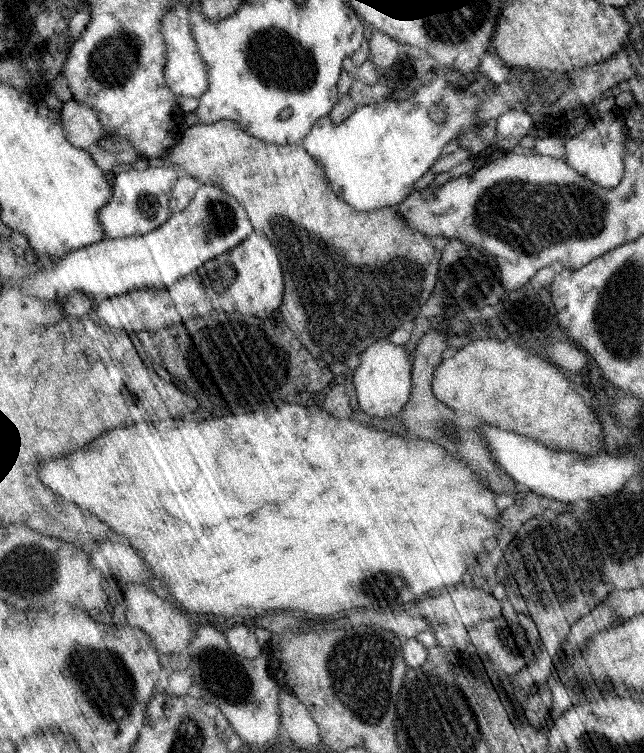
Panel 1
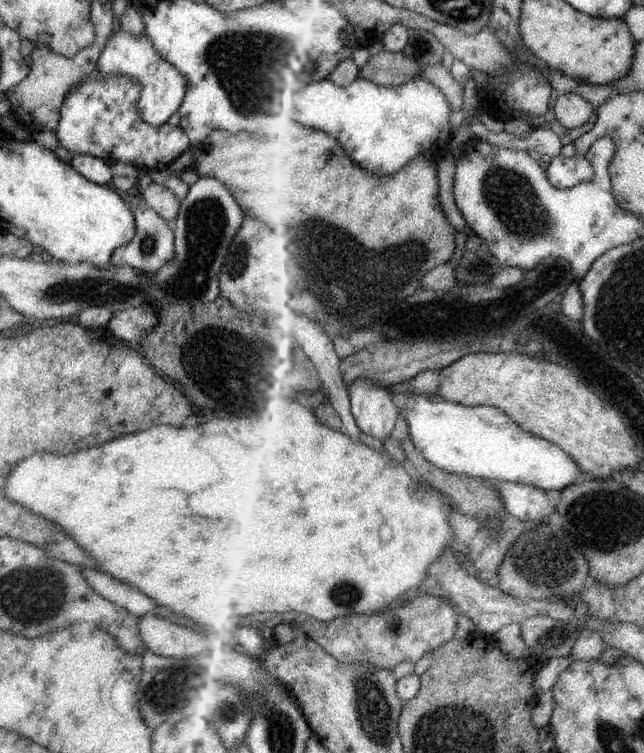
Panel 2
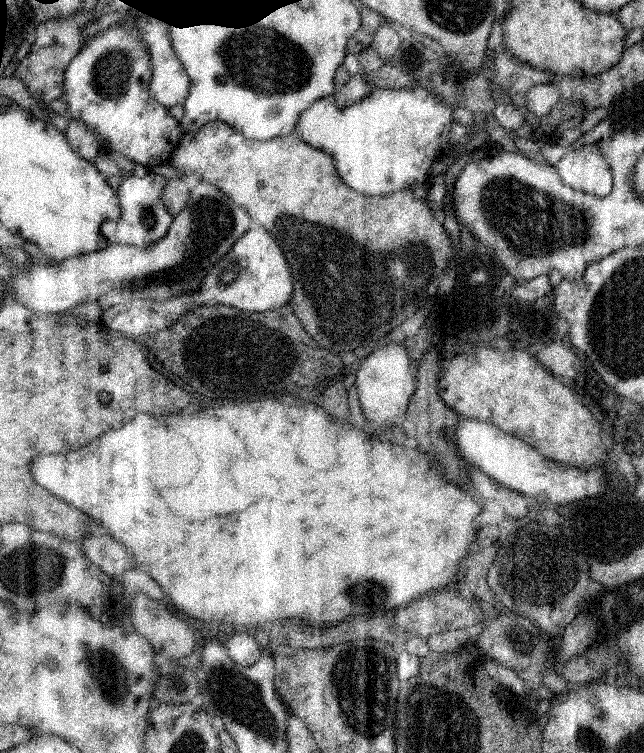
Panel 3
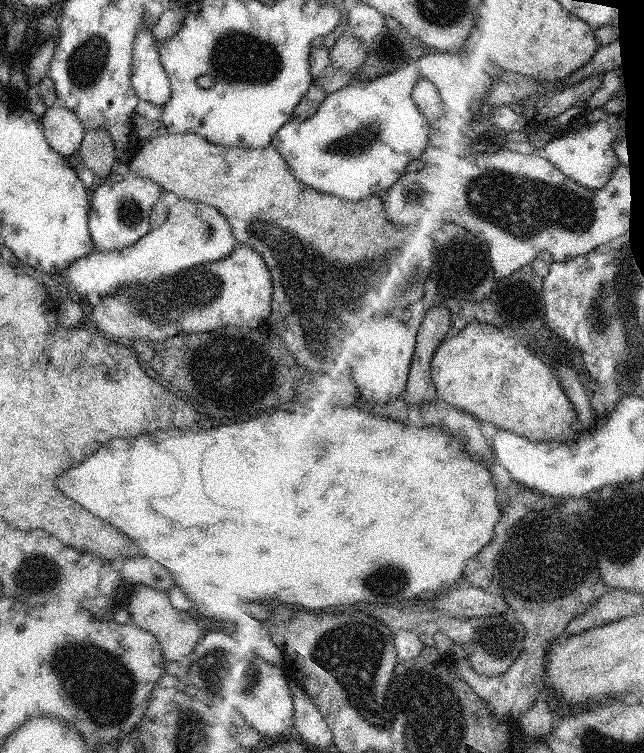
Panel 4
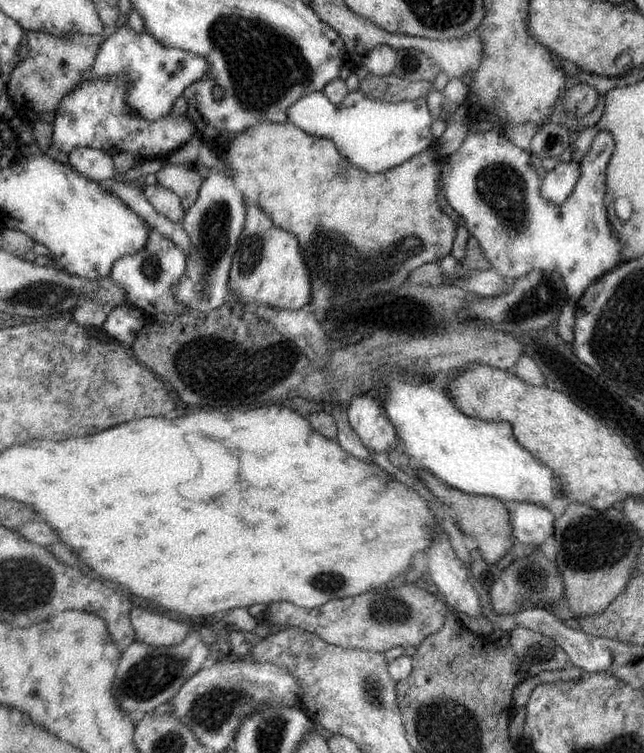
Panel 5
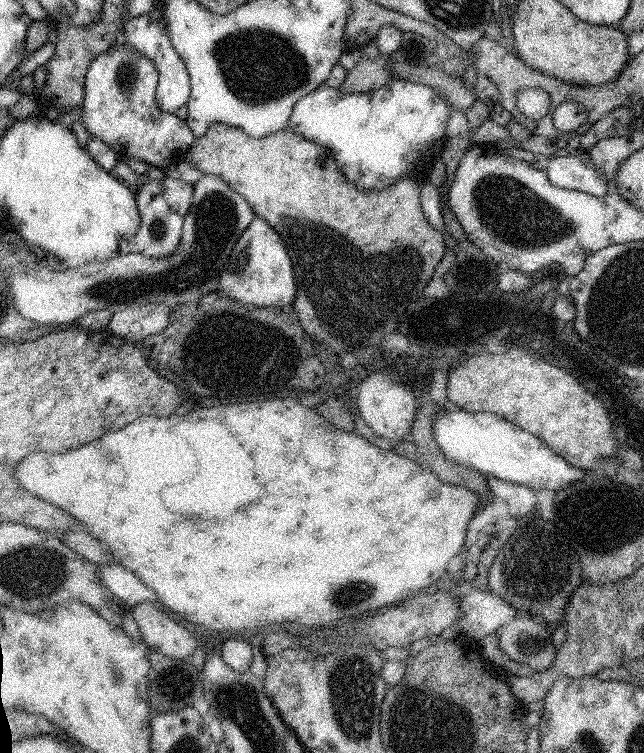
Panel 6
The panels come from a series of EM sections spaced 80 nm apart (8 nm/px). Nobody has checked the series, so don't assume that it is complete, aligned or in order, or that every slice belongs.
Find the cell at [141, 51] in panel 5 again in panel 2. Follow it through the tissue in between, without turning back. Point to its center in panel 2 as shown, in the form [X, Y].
[162, 89]

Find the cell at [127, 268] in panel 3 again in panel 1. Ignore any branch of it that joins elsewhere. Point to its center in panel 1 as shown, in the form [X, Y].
[213, 223]

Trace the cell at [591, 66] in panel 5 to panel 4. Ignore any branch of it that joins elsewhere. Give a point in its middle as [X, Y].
[525, 31]

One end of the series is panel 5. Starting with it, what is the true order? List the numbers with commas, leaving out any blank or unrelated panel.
5, 2, 6, 3, 1, 4

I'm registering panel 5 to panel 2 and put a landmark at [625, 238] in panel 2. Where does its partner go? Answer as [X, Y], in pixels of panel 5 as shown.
[618, 258]

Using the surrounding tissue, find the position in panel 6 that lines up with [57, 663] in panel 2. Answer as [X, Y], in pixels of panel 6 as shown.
[61, 642]

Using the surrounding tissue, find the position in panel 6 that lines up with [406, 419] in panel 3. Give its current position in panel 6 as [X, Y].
[413, 424]

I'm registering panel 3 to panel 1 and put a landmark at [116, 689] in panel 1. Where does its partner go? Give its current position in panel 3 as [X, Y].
[119, 684]

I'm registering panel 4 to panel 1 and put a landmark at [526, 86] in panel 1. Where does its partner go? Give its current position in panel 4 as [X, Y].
[508, 83]

